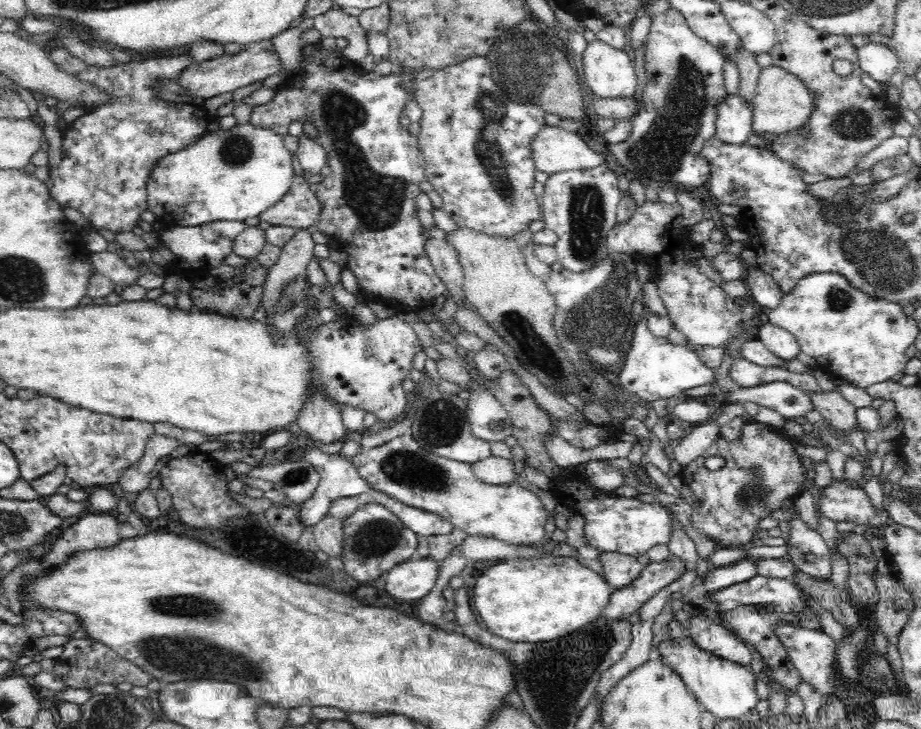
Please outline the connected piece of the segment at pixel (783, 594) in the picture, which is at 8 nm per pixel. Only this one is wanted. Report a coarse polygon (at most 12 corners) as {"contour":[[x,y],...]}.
{"contour":[[756,575],[714,594],[714,602],[770,604],[800,611],[803,590],[792,580]]}

